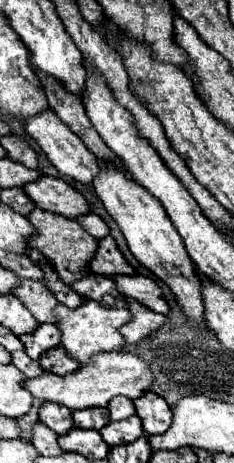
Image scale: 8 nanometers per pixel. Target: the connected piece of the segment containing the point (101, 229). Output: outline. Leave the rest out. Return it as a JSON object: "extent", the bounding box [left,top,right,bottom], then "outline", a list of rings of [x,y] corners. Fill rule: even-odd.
{"extent":[76,213,108,239],"outline":[[[96,213],[80,215],[76,221],[78,221],[78,223],[80,223],[92,237],[96,237],[96,239],[102,239],[102,237],[108,235],[108,225],[106,225]]]}

